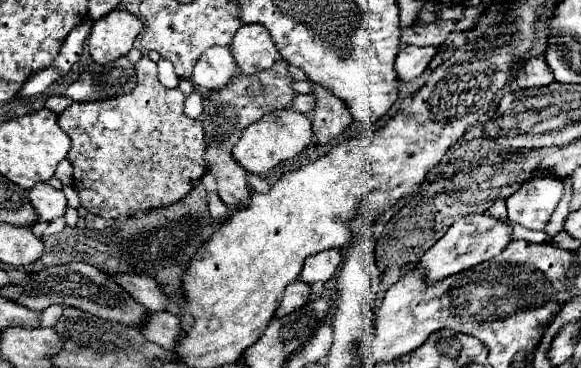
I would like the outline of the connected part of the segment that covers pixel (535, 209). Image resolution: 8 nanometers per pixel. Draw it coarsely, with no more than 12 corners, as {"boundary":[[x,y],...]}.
{"boundary":[[532,176],[508,196],[508,218],[544,230],[562,180]]}

